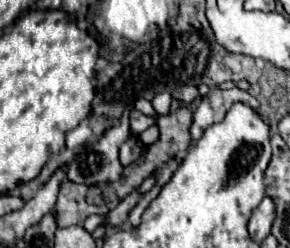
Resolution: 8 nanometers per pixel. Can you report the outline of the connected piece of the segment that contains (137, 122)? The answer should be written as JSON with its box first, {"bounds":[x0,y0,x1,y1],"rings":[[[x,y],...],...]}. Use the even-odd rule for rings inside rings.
{"bounds":[130,111,156,135],"rings":[[[132,111],[132,113],[130,113],[130,131],[132,131],[134,135],[140,135],[144,129],[148,129],[148,127],[154,125],[154,123],[156,123],[154,117],[148,117],[148,115],[140,113],[140,111]]]}

